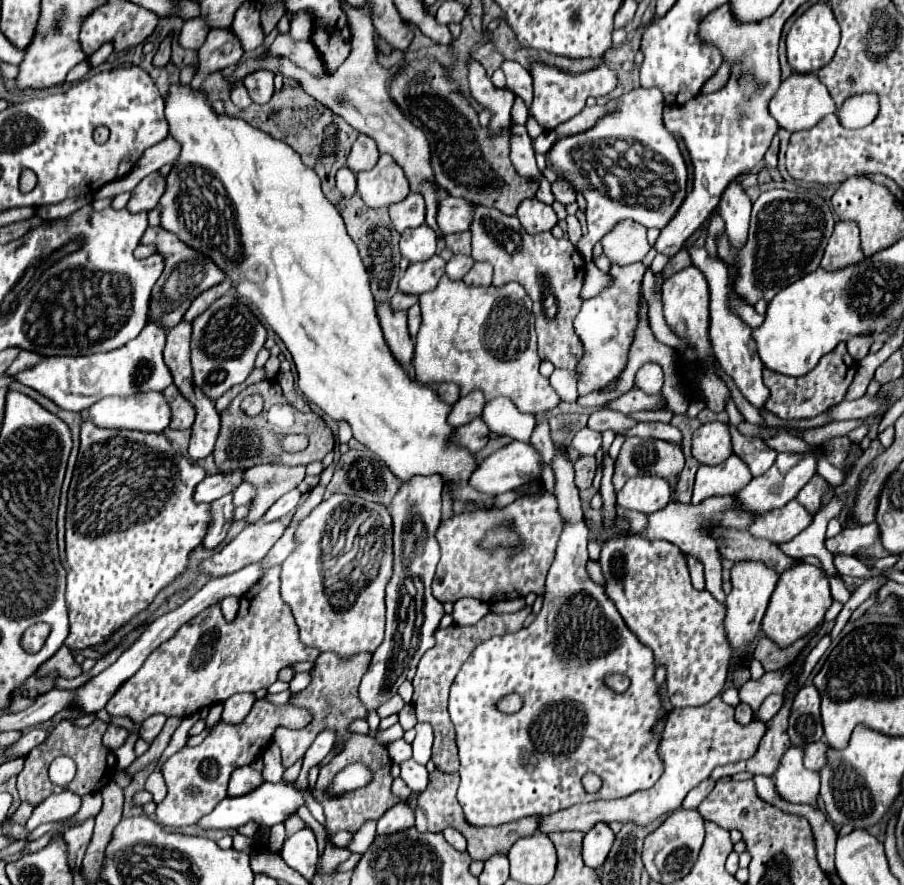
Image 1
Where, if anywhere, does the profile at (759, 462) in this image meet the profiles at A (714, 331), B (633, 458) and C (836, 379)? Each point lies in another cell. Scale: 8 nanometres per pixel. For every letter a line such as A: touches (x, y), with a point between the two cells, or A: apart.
A: apart
B: apart
C: apart

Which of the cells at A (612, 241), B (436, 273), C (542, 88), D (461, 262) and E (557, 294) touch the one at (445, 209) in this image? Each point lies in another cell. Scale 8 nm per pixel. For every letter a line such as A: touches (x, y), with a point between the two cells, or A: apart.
A: apart
B: apart
C: apart
D: apart
E: touches (473, 217)

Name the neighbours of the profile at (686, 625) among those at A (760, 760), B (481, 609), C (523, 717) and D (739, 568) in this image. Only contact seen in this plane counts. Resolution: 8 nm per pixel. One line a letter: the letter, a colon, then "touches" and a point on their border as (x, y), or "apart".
A: apart
B: apart
C: touches (628, 627)
D: touches (726, 633)

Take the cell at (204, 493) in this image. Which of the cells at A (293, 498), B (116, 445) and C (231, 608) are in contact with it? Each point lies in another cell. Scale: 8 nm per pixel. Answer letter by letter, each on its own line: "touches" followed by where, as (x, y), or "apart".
A: apart
B: touches (194, 491)
C: apart

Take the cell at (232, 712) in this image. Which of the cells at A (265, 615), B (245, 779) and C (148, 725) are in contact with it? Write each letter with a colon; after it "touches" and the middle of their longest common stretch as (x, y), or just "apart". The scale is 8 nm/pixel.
A: touches (238, 693)
B: apart
C: apart

